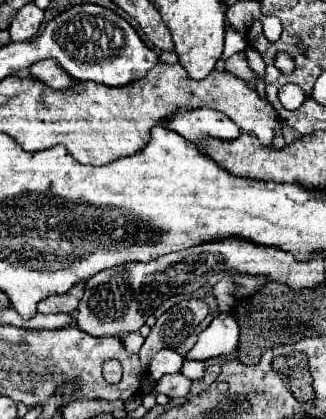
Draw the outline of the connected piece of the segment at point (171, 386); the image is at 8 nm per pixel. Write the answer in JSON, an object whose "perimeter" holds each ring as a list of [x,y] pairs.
{"perimeter":[[[177,373],[177,375],[163,375],[163,377],[159,379],[159,383],[155,385],[155,391],[157,391],[157,393],[165,393],[165,395],[169,395],[171,399],[175,399],[175,397],[187,395],[189,385],[191,385],[191,381],[189,381],[187,377],[183,377],[181,373]]]}

